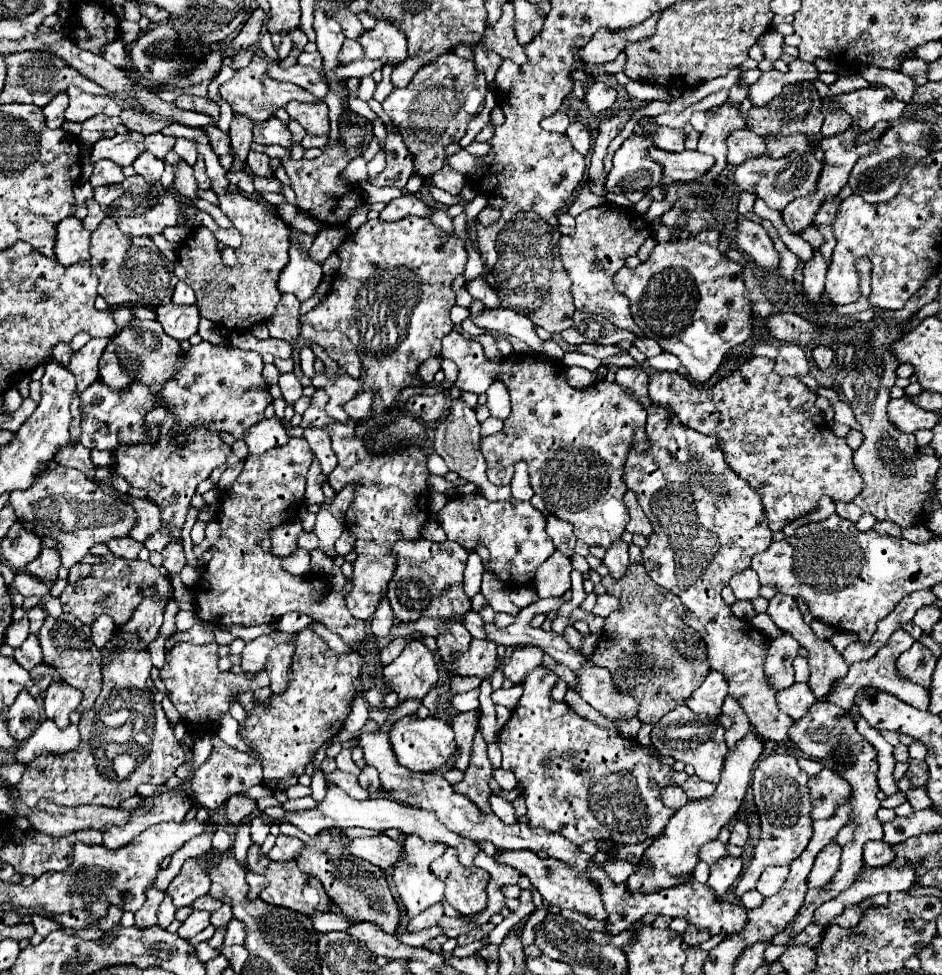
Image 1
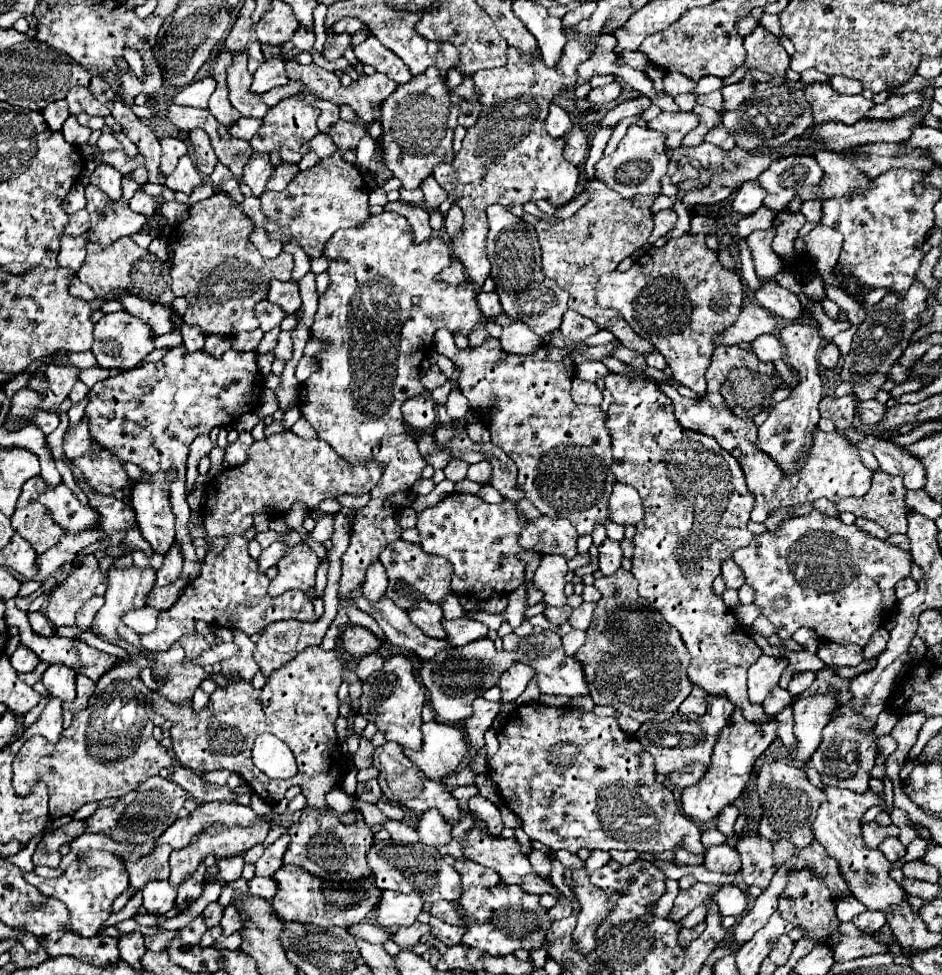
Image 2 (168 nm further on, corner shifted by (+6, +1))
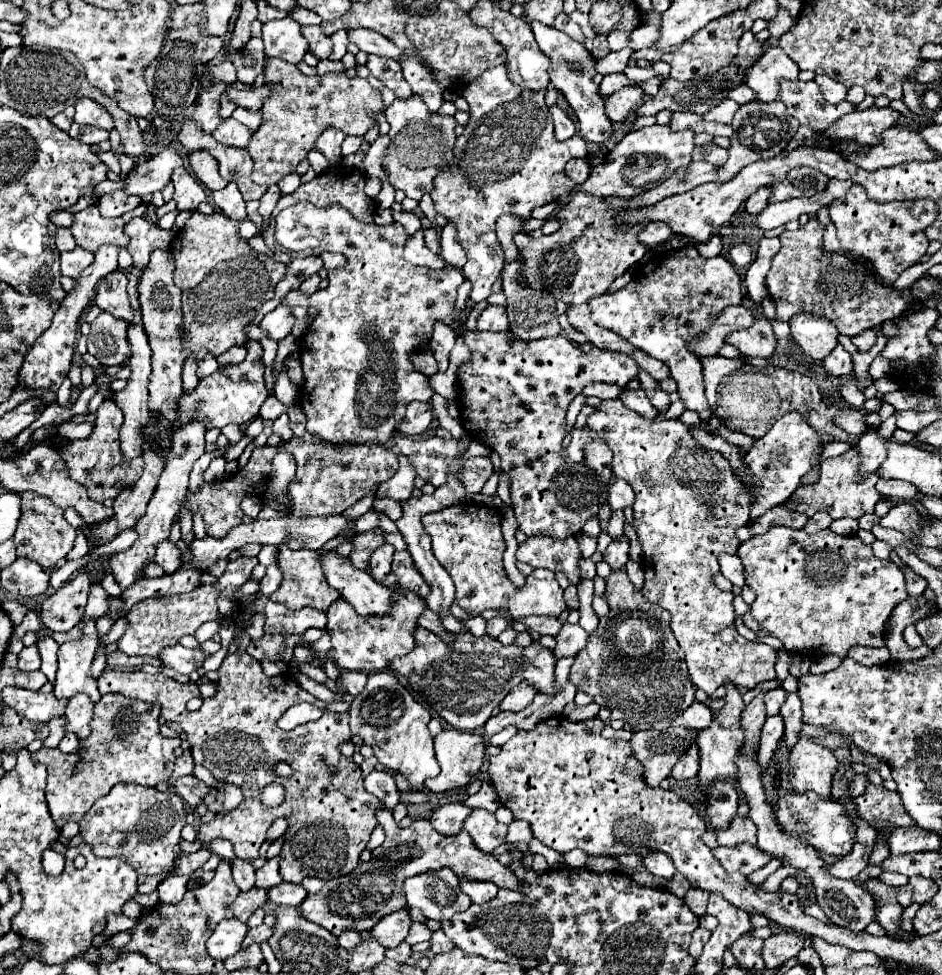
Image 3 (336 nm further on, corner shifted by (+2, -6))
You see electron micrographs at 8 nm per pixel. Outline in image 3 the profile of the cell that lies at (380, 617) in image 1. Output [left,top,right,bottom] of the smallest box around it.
[369,544,395,580]

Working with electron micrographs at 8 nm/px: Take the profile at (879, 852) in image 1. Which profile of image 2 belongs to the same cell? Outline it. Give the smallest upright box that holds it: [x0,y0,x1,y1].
[879,837,905,863]

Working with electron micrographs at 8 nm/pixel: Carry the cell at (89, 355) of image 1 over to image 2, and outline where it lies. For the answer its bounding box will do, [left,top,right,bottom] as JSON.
[39,365,79,409]

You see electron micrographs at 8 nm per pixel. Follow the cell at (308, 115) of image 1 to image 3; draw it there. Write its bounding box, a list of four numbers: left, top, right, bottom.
[247,58,385,186]

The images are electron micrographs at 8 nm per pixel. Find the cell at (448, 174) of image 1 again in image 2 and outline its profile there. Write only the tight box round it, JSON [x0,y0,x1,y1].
[421,175,447,209]

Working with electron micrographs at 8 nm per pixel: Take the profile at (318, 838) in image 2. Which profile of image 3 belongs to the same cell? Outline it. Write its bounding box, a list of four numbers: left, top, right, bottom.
[99,652,385,884]

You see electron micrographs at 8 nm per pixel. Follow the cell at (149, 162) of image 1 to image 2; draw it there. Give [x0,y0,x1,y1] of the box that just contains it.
[129,189,157,217]

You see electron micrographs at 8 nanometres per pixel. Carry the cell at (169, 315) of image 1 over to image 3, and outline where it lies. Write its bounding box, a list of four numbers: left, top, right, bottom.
[93,272,133,322]

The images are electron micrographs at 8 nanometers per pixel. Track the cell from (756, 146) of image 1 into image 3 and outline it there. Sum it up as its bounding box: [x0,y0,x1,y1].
[693,142,727,166]

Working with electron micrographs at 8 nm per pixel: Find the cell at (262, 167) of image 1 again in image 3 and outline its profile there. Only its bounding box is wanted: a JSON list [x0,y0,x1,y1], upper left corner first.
[259,184,281,224]

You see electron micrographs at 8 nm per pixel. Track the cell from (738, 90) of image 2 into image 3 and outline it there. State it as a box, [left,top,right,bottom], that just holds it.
[747,48,799,102]

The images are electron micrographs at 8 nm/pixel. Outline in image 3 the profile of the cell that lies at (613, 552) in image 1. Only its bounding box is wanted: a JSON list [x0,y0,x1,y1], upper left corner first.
[603,536,629,570]

